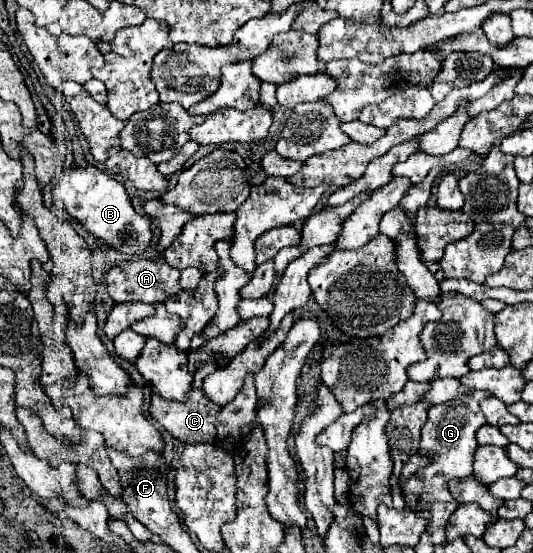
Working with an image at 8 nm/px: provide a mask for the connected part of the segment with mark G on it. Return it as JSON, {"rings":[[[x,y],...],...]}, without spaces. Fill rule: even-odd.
{"rings":[[[469,391],[457,397],[457,405],[451,403],[441,403],[433,405],[427,413],[427,423],[421,429],[421,443],[419,443],[419,453],[437,453],[433,457],[433,465],[427,465],[425,469],[419,469],[415,475],[401,485],[403,499],[409,509],[413,511],[423,511],[427,509],[433,501],[453,501],[449,489],[445,489],[445,481],[451,479],[461,479],[469,477],[473,473],[473,451],[477,447],[475,441],[475,431],[485,425],[485,415],[479,409],[479,401],[487,397],[487,393],[481,391]]]}

